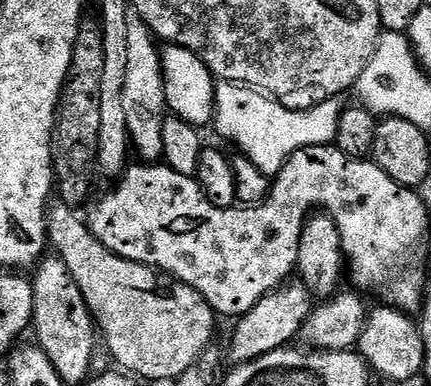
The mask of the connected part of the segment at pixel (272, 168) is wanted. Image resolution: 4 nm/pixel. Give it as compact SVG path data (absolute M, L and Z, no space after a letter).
M220 81L215 86L214 126L216 125L217 131L226 140L233 141L240 148L237 150L243 156L248 157L250 163L254 163L254 167L258 167L258 171L262 171L271 179L276 176L278 171L282 171L284 160L290 155L294 155L294 151L315 145L331 146L335 142L342 112L342 105L336 101L339 100L324 99L321 105L316 105L313 109L287 109L284 106L287 104L265 95L259 89L249 89L247 85L235 85L232 81Z

